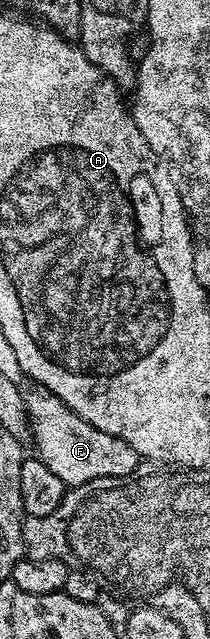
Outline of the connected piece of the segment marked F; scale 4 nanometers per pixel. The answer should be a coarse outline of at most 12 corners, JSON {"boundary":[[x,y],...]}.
{"boundary":[[57,396],[27,400],[31,441],[67,486],[126,476],[139,457]]}

